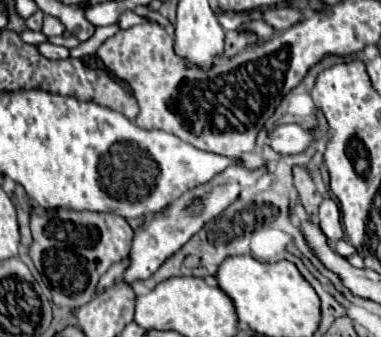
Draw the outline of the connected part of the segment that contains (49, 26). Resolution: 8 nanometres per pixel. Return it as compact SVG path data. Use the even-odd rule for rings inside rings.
M45 16L45 20L43 20L43 34L47 36L47 38L51 38L51 36L61 36L65 32L65 28L63 28L63 24L55 18L55 16Z

